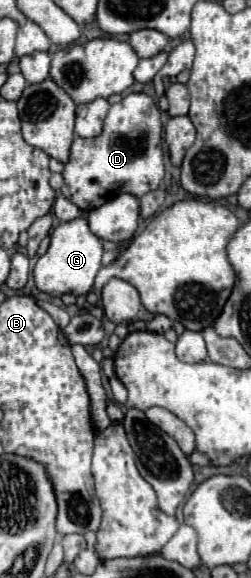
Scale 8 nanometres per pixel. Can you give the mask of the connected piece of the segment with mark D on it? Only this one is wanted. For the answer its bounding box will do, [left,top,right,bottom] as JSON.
[61,93,165,211]

